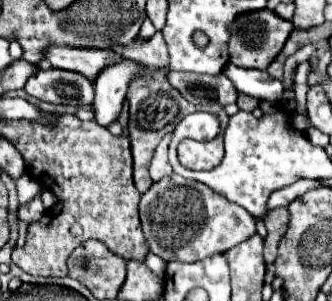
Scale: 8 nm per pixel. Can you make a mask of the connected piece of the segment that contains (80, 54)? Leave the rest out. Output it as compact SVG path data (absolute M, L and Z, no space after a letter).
M52 46L46 50L46 60L50 60L54 68L80 72L84 78L88 78L93 83L108 64L118 64L120 60L126 60L126 58L116 56L116 52L112 50L84 50L84 48Z

